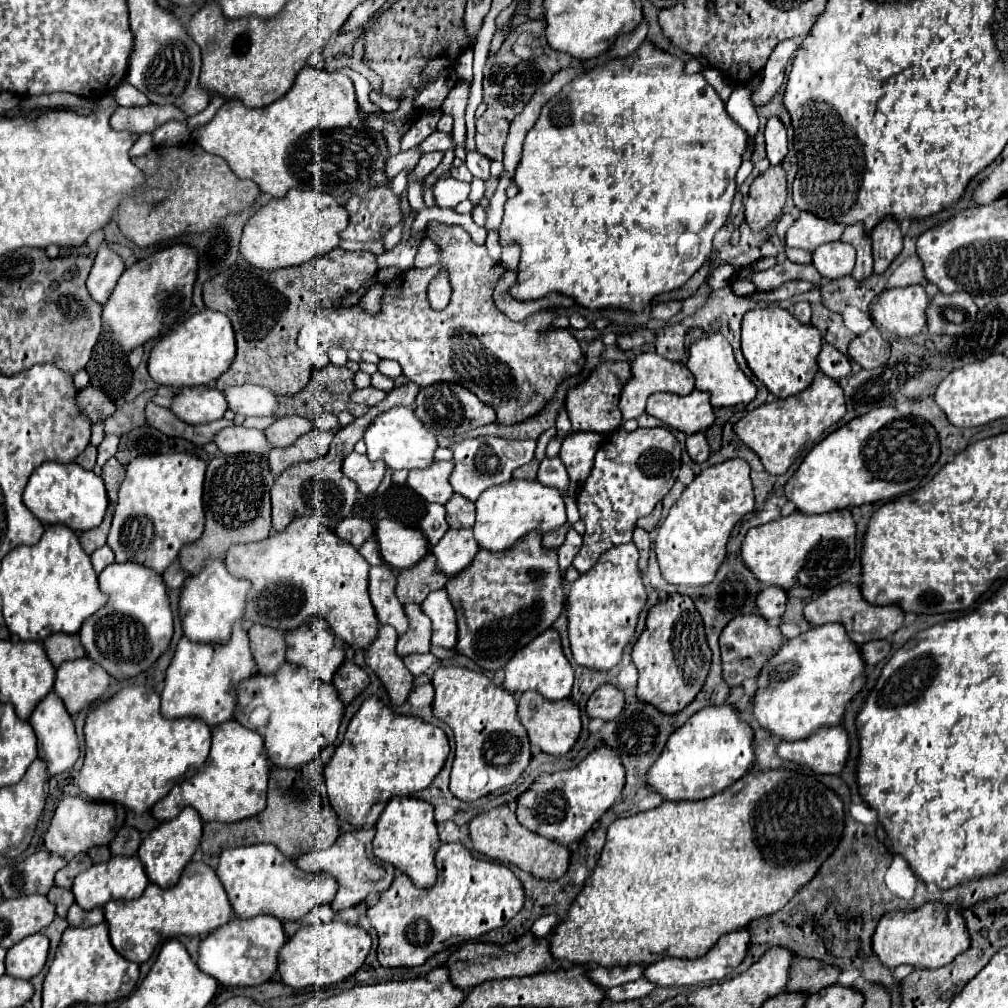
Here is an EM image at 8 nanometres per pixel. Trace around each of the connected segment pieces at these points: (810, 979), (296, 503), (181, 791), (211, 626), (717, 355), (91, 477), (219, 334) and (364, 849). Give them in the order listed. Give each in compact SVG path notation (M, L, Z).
M794 957L790 965L790 979L786 991L796 991L804 995L818 993L820 989L836 983L838 973L840 973L838 967L806 957Z
M406 383L402 387L394 387L386 399L382 399L382 403L378 403L376 407L372 407L364 417L354 419L350 425L346 425L344 429L340 429L334 437L334 441L330 443L330 451L314 461L306 461L306 463L298 463L294 467L288 467L276 481L272 487L272 527L276 531L282 531L294 517L298 515L318 515L320 521L326 527L334 527L342 517L348 517L352 513L352 505L356 501L356 491L358 485L348 479L342 473L342 459L344 455L348 455L350 451L354 451L354 445L364 437L364 431L368 427L368 423L382 411L396 407L396 405L414 405L414 399L418 395L420 387L416 383Z
M236 721L220 723L212 729L212 747L206 763L200 771L180 783L176 783L170 793L154 803L152 815L158 821L174 819L184 807L194 807L202 821L222 821L236 823L258 815L266 807L266 785L268 785L268 755L264 749L264 739Z
M210 557L196 575L188 575L180 591L178 605L184 635L196 643L226 643L232 633L232 625L244 619L248 589L250 583L246 583L246 579L234 579L234 575L226 571L224 561Z
M720 333L706 335L698 341L694 341L690 345L686 365L692 371L692 375L696 377L696 389L712 393L710 403L714 407L732 407L738 403L750 403L756 397L756 385L744 375L744 371L740 369L740 365L734 359L732 345Z
M48 461L34 469L24 489L24 503L26 507L44 523L56 525L62 523L76 533L94 529L102 523L106 513L108 497L104 489L104 481L94 473L78 467L78 463L56 463Z
M204 307L202 311L190 315L174 331L154 341L148 359L148 371L152 379L160 385L172 385L172 387L208 385L210 381L216 381L232 365L234 355L236 355L236 339L230 319L224 313Z
M358 829L352 833L344 833L338 837L338 841L328 847L328 849L312 849L310 853L304 853L298 857L296 865L308 873L328 873L338 881L338 891L334 897L332 907L334 909L344 909L344 907L354 907L356 903L364 901L368 893L376 891L384 891L386 887L390 887L392 879L394 879L394 865L384 863L384 861L376 861L372 855L372 839L374 839L374 829Z

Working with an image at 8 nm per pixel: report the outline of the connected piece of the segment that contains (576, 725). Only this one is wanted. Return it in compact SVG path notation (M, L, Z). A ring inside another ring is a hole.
M524 691L518 701L518 719L526 727L530 743L536 751L544 751L550 755L564 755L576 743L582 723L580 723L580 709L572 699L562 701L548 701L538 695L538 691Z

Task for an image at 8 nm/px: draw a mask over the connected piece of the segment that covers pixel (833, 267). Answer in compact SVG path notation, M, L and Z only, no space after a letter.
M834 241L834 243L824 243L814 251L812 263L822 277L838 279L852 273L854 259L856 259L854 247L842 241Z

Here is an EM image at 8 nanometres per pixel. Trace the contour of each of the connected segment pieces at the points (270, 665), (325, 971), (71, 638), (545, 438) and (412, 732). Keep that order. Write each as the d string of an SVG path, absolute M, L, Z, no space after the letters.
M252 625L248 635L250 635L252 655L254 655L258 673L264 673L264 675L276 673L278 667L286 661L284 633L272 627Z
M344 921L314 923L298 929L286 941L286 947L278 951L278 973L282 977L282 983L288 987L328 987L354 975L356 969L364 965L364 959L370 951L370 943L370 935L358 925L350 925Z
M54 633L54 635L50 635L50 639L44 641L44 649L54 667L60 667L60 663L64 663L64 661L74 661L74 659L80 659L86 655L76 633L74 635Z
M552 427L545 431L537 440L537 446L535 450L534 458L541 462L542 459L545 457L546 447L549 443L550 439L556 435L557 429L556 427Z
M374 695L366 697L360 709L356 711L356 715L352 717L344 733L344 741L336 747L332 759L326 765L326 787L328 787L328 797L336 815L356 827L374 825L378 821L378 815L382 813L382 809L392 797L412 795L420 789L426 789L432 783L432 779L440 773L448 757L448 751L450 751L448 737L440 727L426 723L418 717L396 715L378 697Z

